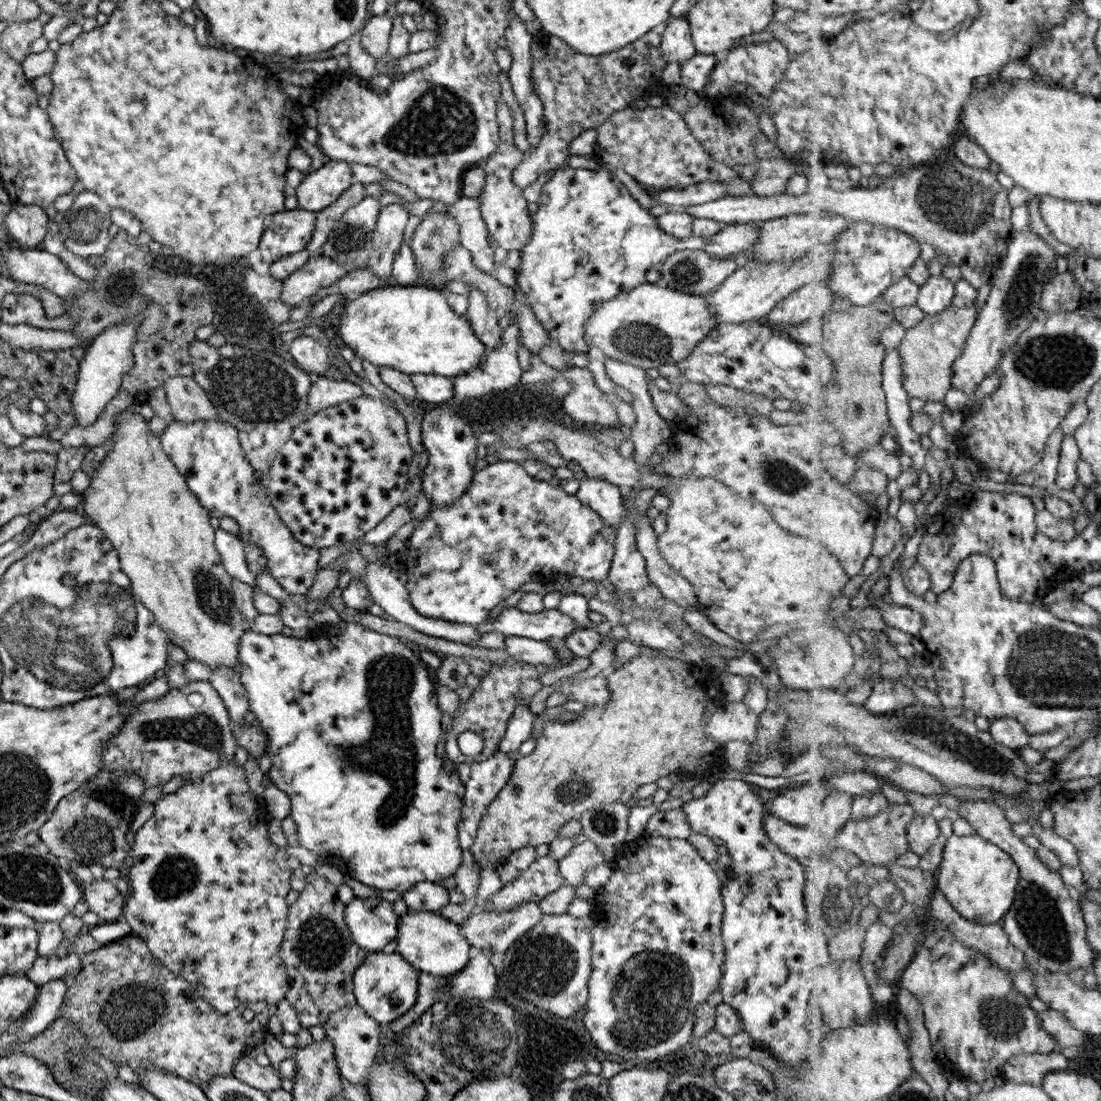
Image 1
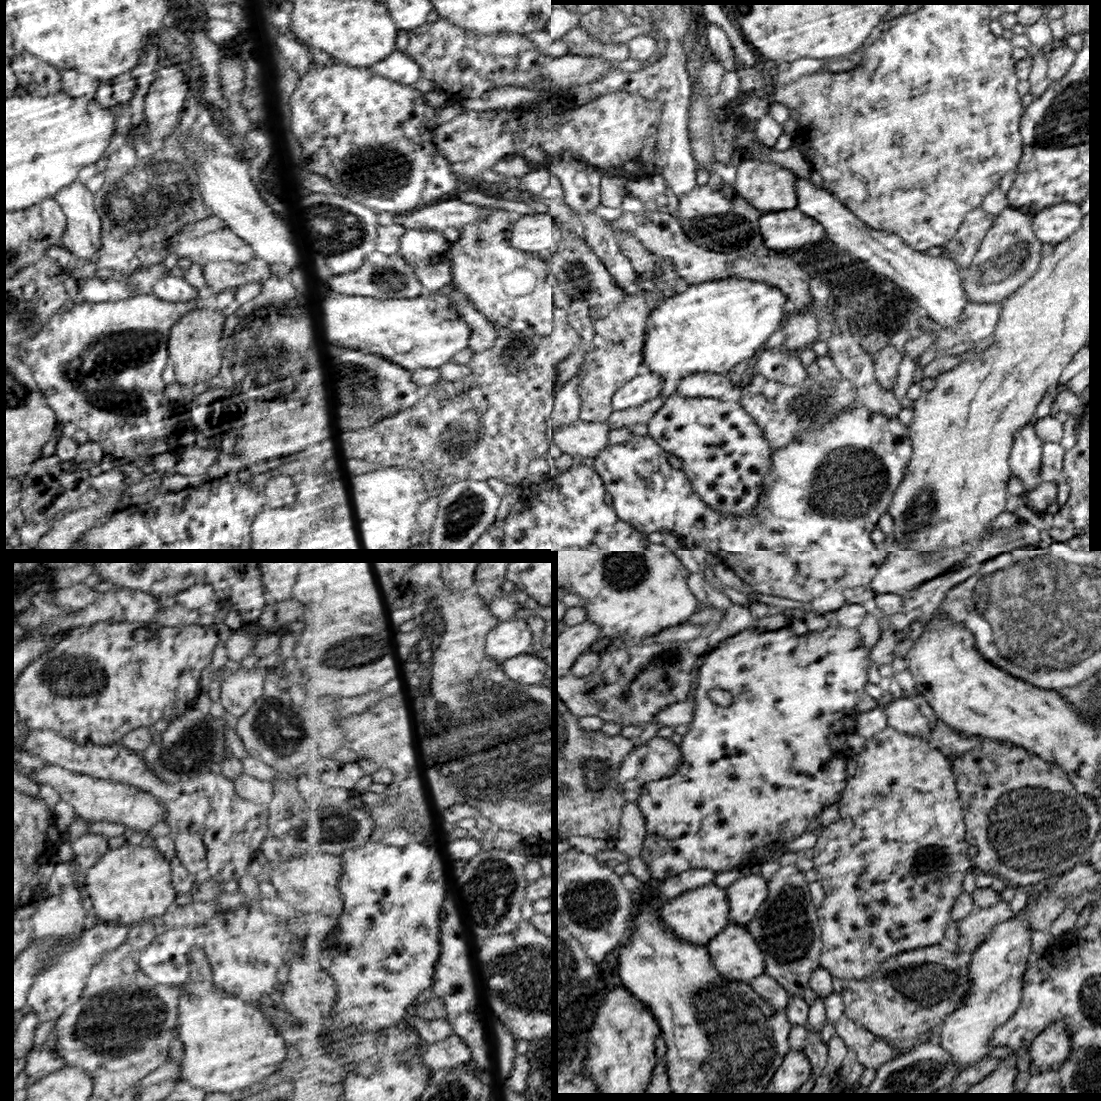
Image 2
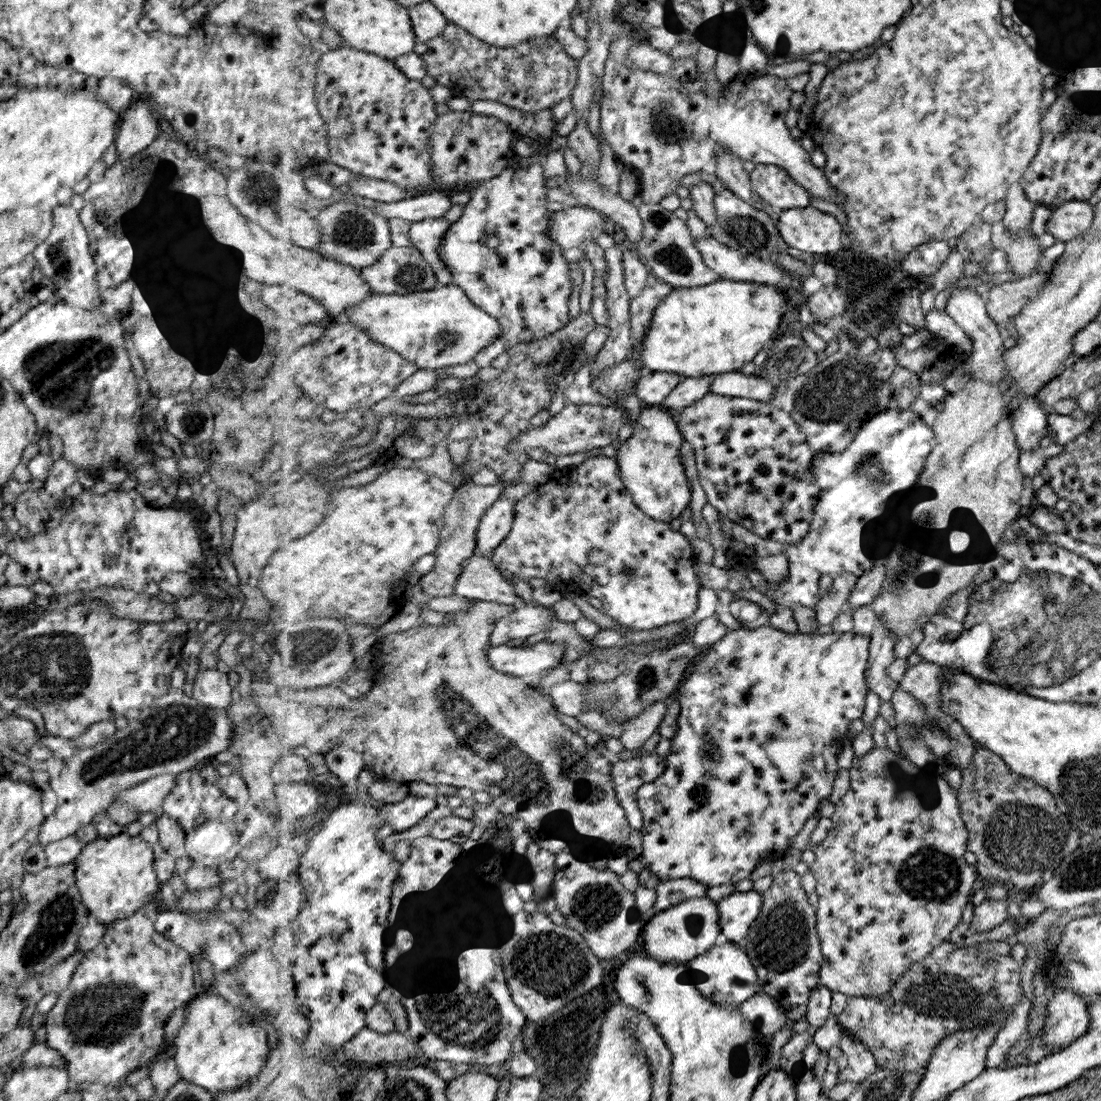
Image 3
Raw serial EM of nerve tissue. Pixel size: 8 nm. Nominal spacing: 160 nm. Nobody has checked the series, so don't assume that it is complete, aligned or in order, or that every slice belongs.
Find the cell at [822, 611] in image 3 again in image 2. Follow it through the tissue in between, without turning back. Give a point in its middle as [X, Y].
[898, 635]

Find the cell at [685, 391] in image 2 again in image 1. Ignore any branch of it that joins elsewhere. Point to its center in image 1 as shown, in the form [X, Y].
[325, 393]

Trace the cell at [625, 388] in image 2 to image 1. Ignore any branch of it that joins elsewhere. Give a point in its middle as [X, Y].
[429, 388]

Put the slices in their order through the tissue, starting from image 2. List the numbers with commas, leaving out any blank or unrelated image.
2, 3, 1

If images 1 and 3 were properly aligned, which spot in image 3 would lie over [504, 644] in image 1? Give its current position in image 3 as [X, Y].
[596, 644]

